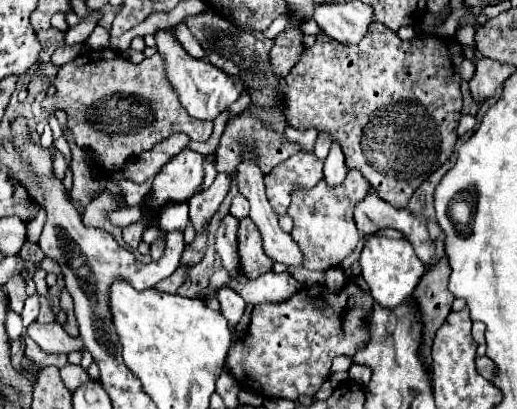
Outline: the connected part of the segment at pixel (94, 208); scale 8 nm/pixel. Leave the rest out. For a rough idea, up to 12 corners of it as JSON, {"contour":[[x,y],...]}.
{"contour":[[108,192],[94,198],[84,208],[84,224],[109,232],[118,244],[122,230],[106,220],[108,210],[118,210],[118,204],[108,198]]}

